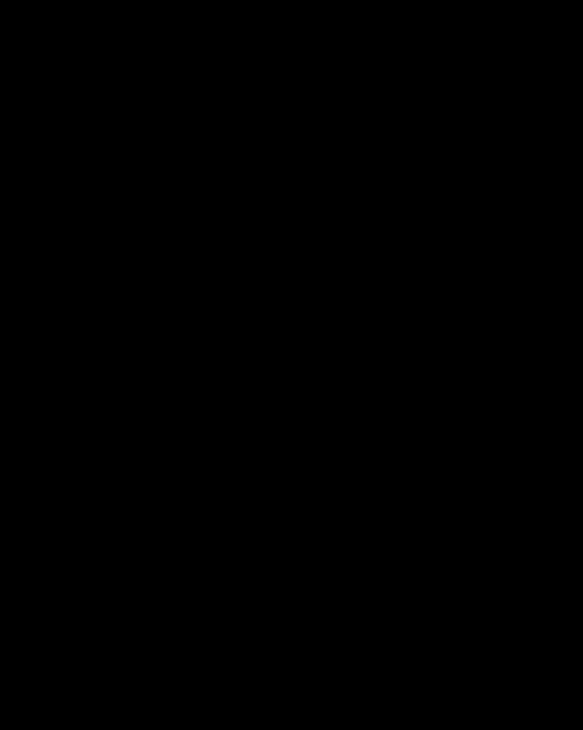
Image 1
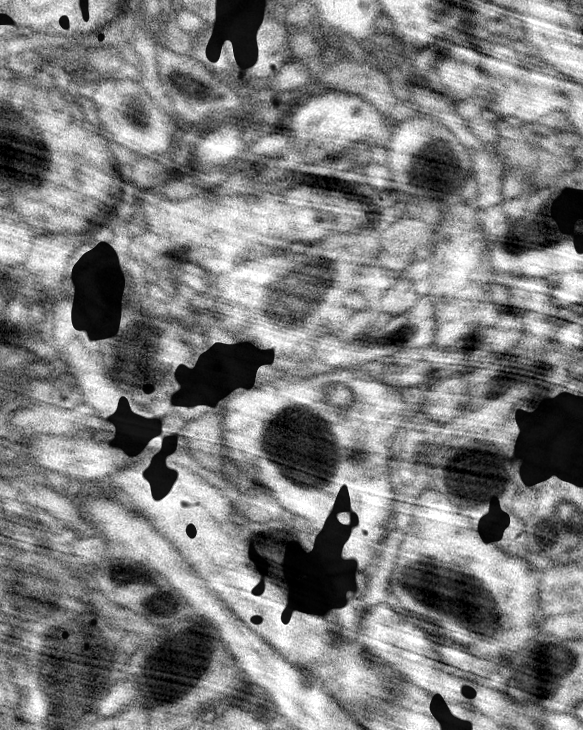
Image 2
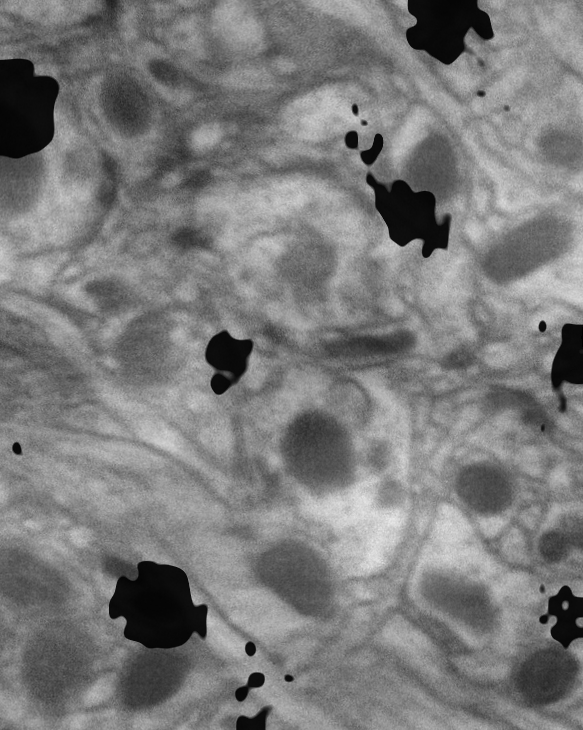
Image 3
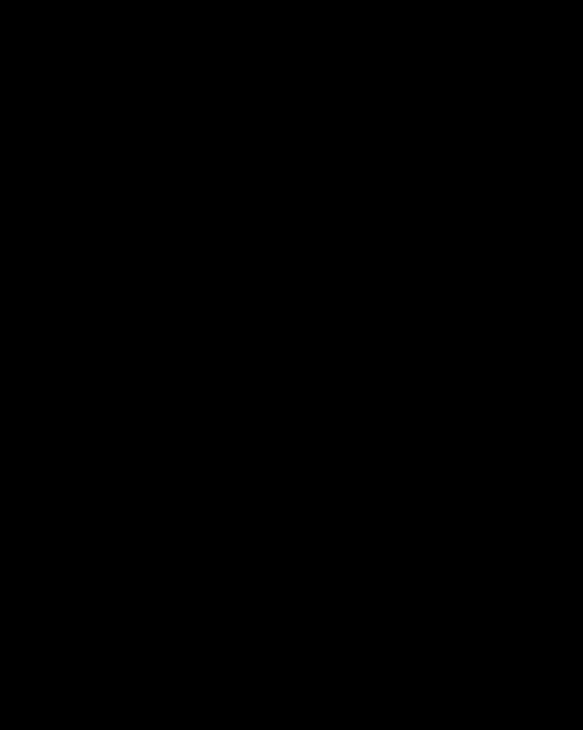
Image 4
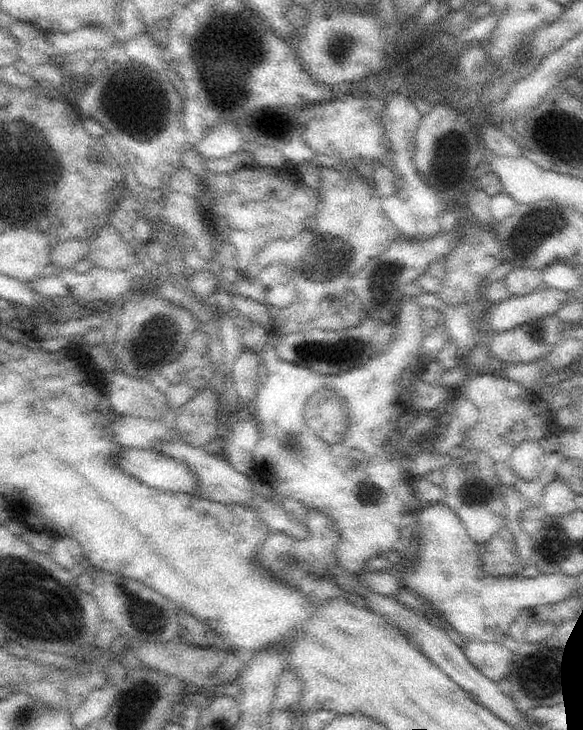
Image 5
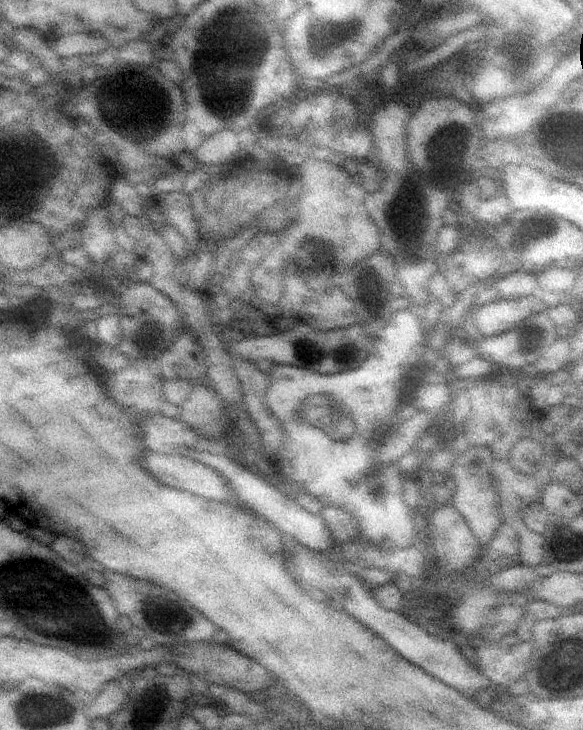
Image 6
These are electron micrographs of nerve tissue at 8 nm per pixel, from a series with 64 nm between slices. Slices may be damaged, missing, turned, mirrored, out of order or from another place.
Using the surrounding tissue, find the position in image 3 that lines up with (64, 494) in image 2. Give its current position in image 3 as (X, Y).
(67, 480)

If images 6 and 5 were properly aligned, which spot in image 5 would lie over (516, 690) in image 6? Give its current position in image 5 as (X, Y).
(504, 690)

